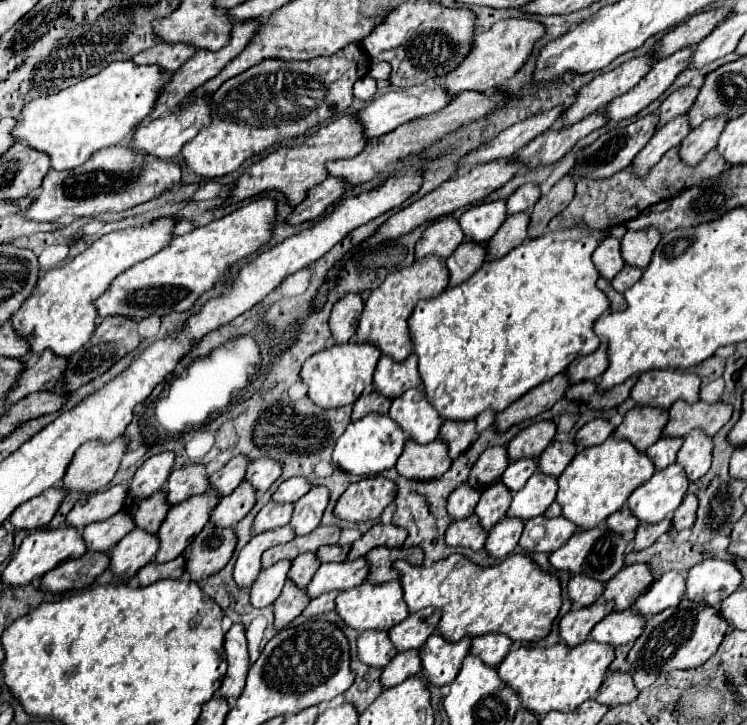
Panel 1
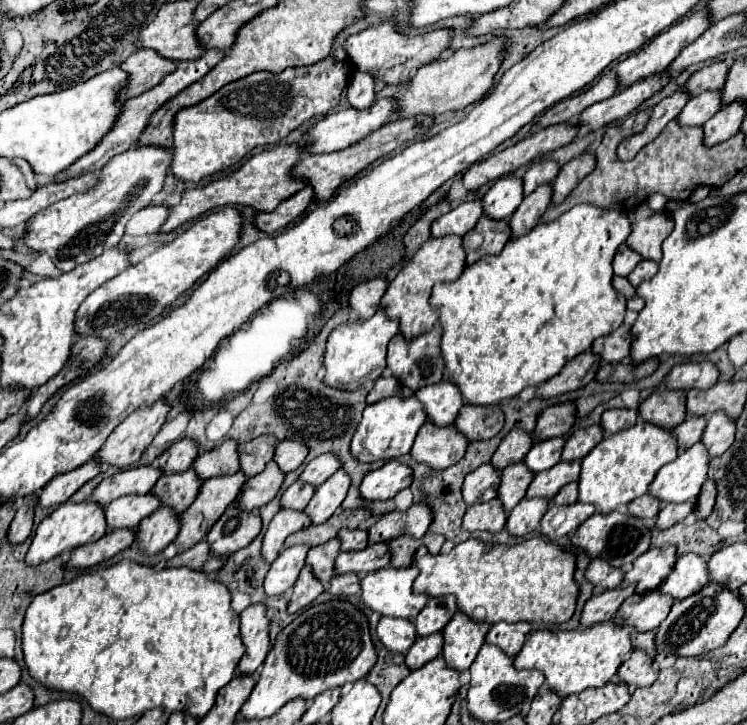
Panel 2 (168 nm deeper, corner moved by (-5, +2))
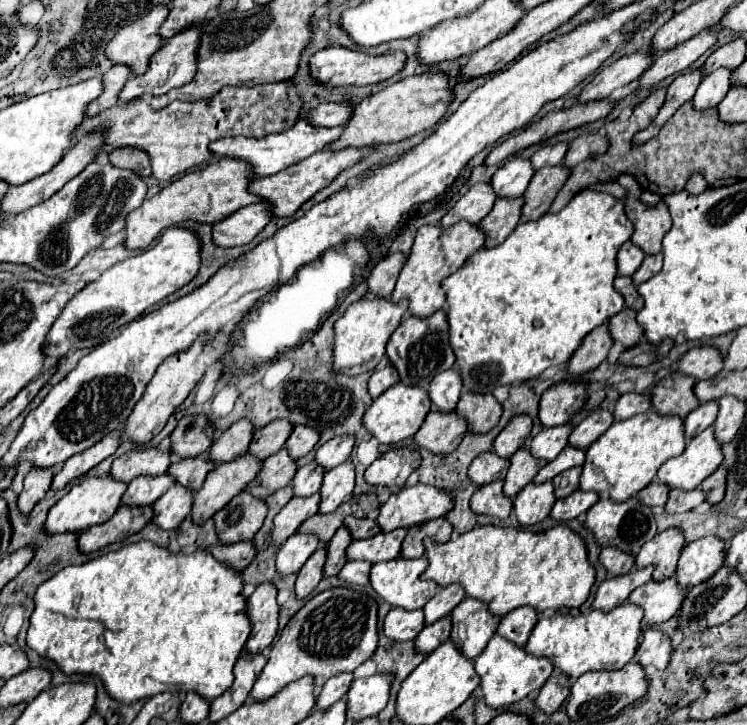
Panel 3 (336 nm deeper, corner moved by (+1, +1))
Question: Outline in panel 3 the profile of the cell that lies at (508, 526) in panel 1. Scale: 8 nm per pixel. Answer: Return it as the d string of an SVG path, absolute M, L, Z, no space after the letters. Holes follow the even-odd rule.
M550 481L544 485L528 483L514 497L514 513L516 513L518 523L522 527L530 527L530 525L544 521L552 509L554 501L556 501L556 497L554 497L554 489L552 489Z

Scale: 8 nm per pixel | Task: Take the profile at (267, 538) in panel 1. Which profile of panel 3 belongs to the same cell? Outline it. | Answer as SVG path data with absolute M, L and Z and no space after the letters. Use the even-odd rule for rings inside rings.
M318 493L306 499L292 497L288 505L274 517L274 527L272 527L272 543L280 547L294 531L312 515L318 513Z

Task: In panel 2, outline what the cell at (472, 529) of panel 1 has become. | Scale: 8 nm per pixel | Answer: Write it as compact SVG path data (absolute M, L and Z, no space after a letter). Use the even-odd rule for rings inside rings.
M498 498L482 504L474 504L468 508L462 526L470 532L474 530L490 530L490 532L500 532L506 524L506 512L502 508L502 502Z

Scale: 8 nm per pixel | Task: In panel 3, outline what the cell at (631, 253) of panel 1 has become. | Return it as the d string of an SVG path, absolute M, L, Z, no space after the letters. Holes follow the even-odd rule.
M624 174L618 183L626 189L626 215L634 223L632 243L644 249L646 255L656 255L662 249L662 237L668 233L672 219L664 201L650 207L640 201L642 189L634 177Z

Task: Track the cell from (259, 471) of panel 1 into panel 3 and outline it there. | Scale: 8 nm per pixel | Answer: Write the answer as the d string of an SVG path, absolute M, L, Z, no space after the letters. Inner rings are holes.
M298 425L292 431L292 435L288 437L288 441L286 441L284 447L286 447L286 451L288 451L288 455L292 459L300 459L300 457L304 457L306 453L310 453L314 449L314 445L316 445L318 439L320 437L316 437L316 431L314 429L308 429L304 425Z

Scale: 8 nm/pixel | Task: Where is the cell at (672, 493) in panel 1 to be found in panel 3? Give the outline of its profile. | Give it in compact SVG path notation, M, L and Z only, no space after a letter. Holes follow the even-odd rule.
M712 427L704 433L696 435L684 449L682 455L668 459L656 473L658 483L668 485L670 489L692 491L698 489L700 483L718 469L722 461L720 445L714 439Z

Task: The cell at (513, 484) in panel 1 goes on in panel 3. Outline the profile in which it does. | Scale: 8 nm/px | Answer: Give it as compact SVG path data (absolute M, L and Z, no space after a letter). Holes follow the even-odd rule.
M564 425L564 427L544 427L536 437L532 437L528 441L528 449L532 453L532 457L536 459L544 459L546 463L554 461L558 457L558 453L568 445L568 435L570 435L572 427Z

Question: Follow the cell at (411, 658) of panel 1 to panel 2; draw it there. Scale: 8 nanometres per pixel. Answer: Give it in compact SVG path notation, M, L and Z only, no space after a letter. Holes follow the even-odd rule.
M442 630L434 632L432 636L418 636L416 644L406 654L406 664L410 670L416 670L426 662L434 660L440 652L442 652Z

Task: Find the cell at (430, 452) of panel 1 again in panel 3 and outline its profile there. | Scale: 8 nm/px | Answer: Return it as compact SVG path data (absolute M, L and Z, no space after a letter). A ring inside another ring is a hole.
M430 411L414 435L414 443L430 453L446 455L458 449L466 433L466 421L456 413Z

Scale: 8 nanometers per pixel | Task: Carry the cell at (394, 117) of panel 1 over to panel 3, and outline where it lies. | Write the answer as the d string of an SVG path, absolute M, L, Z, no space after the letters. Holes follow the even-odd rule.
M306 119L298 121L292 129L282 131L282 133L274 133L268 135L264 139L248 139L248 137L236 137L236 139L220 139L216 143L212 143L212 151L216 155L224 155L224 157L236 157L236 159L246 159L250 165L254 165L254 173L256 177L266 177L266 175L274 175L294 163L300 163L302 159L330 149L330 145L344 133L344 125L338 127L316 127L312 123L308 123Z

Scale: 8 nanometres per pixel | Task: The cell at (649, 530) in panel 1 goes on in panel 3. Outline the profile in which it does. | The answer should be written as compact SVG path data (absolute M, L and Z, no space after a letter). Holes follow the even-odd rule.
M672 489L668 495L668 503L666 503L666 511L668 513L682 513L682 511L692 511L694 507L698 507L704 501L704 493L700 489L692 489L692 491L680 491L680 489Z

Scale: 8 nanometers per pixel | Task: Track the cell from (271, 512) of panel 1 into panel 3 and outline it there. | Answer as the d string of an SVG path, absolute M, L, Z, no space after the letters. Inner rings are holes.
M314 461L300 467L292 479L294 497L310 497L310 495L318 493L320 485L322 485L322 477L324 477L324 471L320 467L316 467Z

